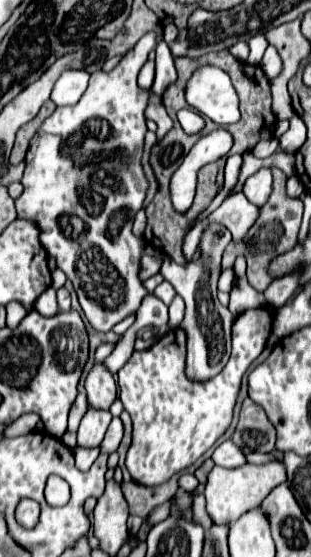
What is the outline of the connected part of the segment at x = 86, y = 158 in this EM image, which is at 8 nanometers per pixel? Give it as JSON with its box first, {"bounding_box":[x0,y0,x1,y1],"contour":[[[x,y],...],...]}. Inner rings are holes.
{"bounding_box":[16,33,156,333],"contour":[[[146,33],[134,49],[130,49],[120,63],[110,71],[96,71],[90,77],[90,85],[82,99],[72,107],[56,107],[56,111],[42,123],[34,139],[30,141],[30,149],[26,155],[26,169],[22,175],[24,191],[16,199],[16,215],[18,219],[28,219],[40,229],[40,243],[48,255],[58,261],[58,267],[66,273],[72,281],[82,311],[94,331],[106,333],[118,321],[138,311],[144,295],[148,293],[138,277],[140,273],[140,259],[144,255],[144,241],[132,233],[134,215],[142,209],[142,201],[146,197],[148,181],[144,177],[140,157],[144,149],[144,135],[146,135],[146,119],[144,109],[148,105],[148,91],[136,85],[136,77],[140,65],[146,63],[148,53],[156,47],[156,35]],[[60,217],[78,217],[84,223],[84,229],[78,237],[66,235],[62,229]],[[96,253],[106,257],[110,265],[118,271],[120,279],[104,279],[98,269]]]}

